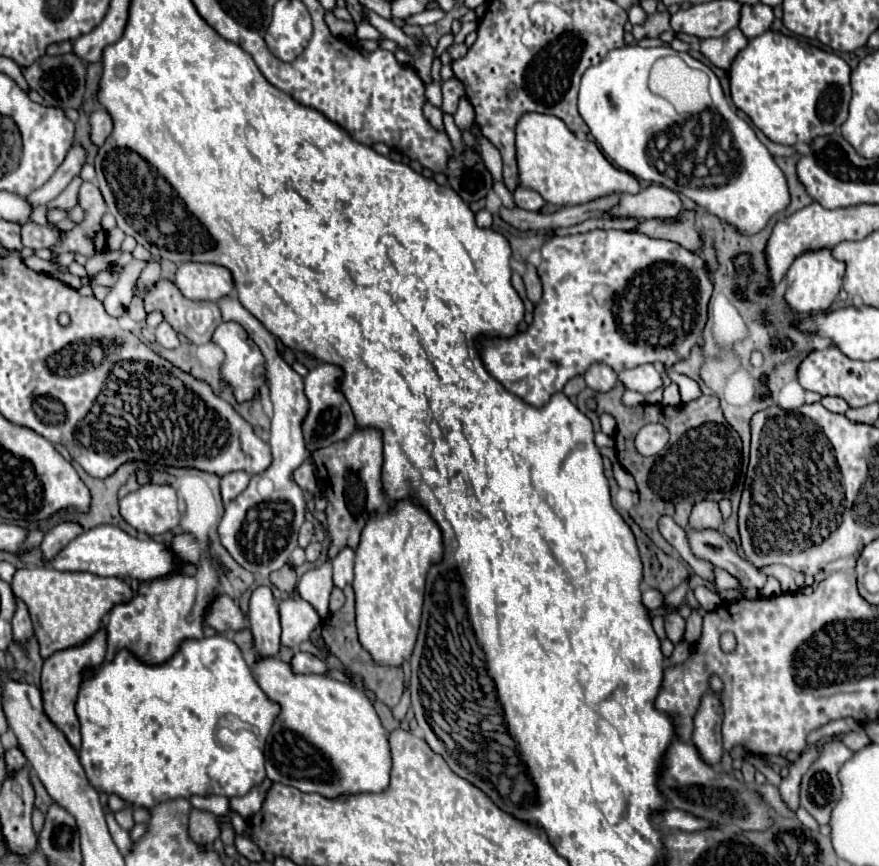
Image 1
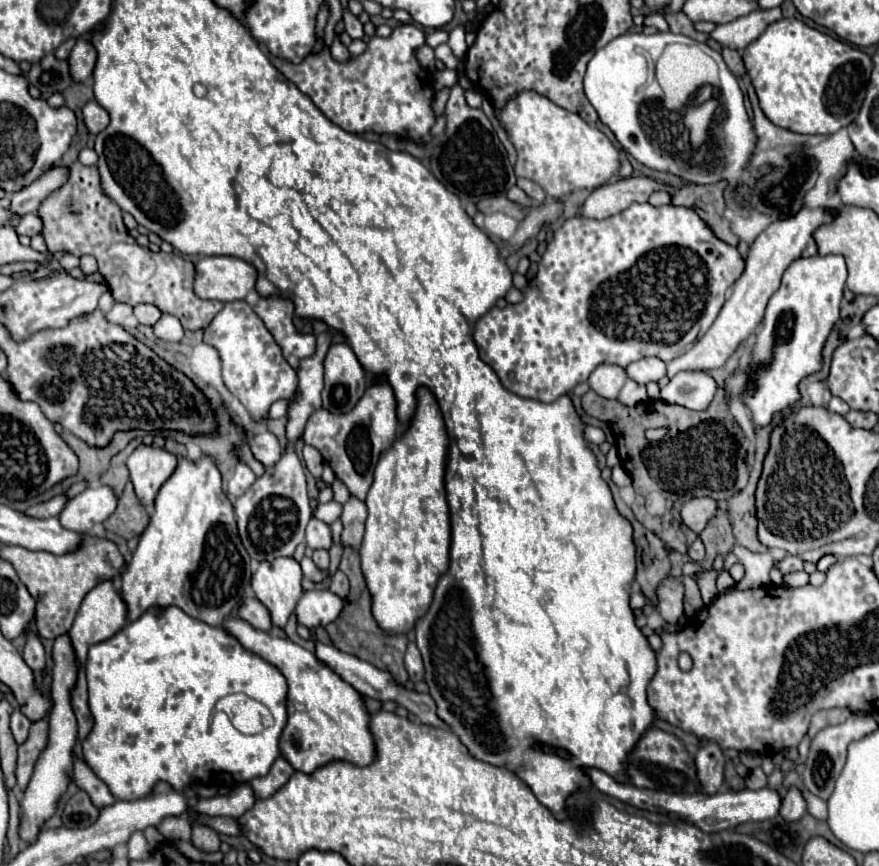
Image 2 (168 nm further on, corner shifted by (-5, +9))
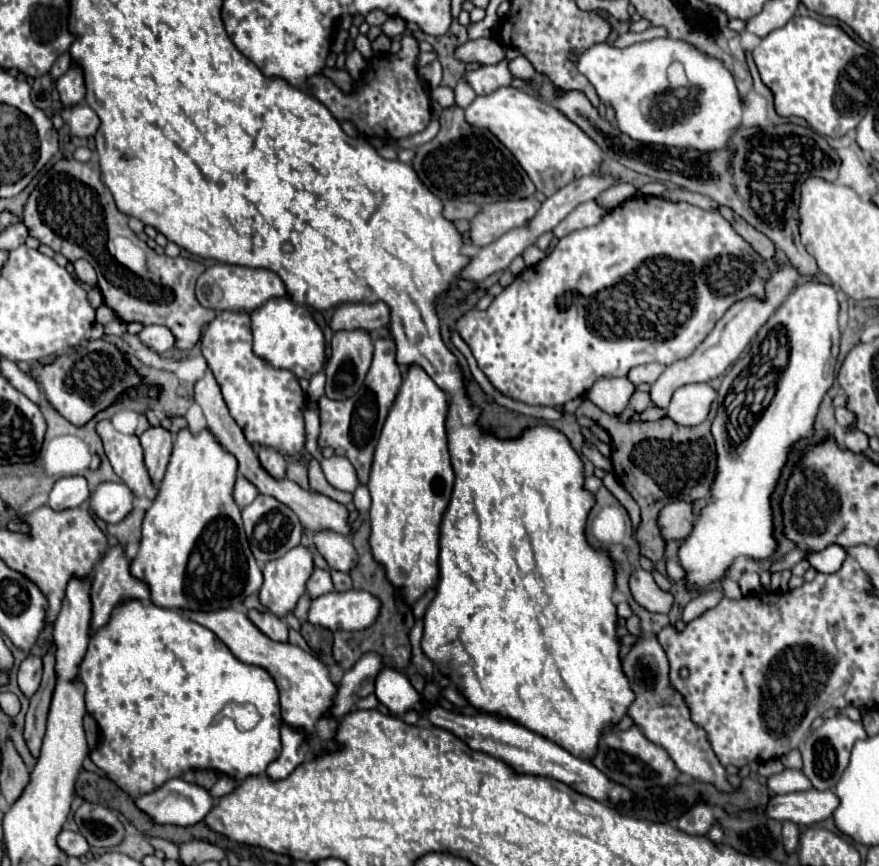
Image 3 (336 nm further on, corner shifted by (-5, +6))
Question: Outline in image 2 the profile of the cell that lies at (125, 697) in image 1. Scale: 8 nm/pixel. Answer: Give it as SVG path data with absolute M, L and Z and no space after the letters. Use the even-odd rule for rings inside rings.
M151 607L111 639L91 645L85 675L95 725L89 739L83 741L83 755L95 775L107 783L117 799L141 799L141 795L149 795L157 781L173 783L177 791L195 781L235 787L267 775L271 763L279 755L279 733L287 719L287 683L281 671L265 659L245 651L239 641L221 627L211 627L193 619L179 607Z

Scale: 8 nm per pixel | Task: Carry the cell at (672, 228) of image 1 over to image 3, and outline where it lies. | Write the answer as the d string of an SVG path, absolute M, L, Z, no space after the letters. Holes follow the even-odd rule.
M719 206L717 208L721 212L721 216L733 226L733 230L737 230L737 234L741 234L741 238L745 238L745 242L749 242L753 246L753 250L757 250L757 254L761 254L761 258L765 260L771 260L773 254L775 254L775 246L773 242L761 234L759 230L755 230L753 226L749 226L741 216L737 216L731 208L727 206Z

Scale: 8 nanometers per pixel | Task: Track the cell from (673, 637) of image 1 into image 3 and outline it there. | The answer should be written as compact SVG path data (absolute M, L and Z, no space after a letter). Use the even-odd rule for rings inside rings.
M637 568L633 574L631 574L631 580L629 580L629 586L631 586L631 594L633 598L643 606L647 608L649 612L659 612L659 614L669 614L671 606L673 606L673 594L671 592L663 592L653 576L649 572L645 572L643 568Z

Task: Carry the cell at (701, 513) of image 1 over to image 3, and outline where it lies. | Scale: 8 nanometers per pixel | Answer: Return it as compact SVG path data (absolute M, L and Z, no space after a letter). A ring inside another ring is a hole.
M671 502L661 510L659 516L659 526L663 532L665 540L685 540L691 530L693 530L693 522L695 522L697 514L693 510L691 502Z

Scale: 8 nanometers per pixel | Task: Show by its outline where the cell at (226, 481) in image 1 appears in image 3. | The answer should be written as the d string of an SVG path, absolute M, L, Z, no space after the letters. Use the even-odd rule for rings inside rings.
M237 474L237 482L235 482L233 498L235 498L235 502L239 504L239 508L243 508L243 506L247 506L249 502L253 502L253 498L255 498L257 494L259 494L257 488L255 488L245 476Z

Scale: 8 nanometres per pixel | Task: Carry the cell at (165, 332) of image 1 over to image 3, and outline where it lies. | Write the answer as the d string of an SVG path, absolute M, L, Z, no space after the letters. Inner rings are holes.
M145 326L139 332L139 338L145 346L153 348L159 354L163 354L175 346L175 338L173 338L173 334L169 334L169 330L165 330L165 326Z

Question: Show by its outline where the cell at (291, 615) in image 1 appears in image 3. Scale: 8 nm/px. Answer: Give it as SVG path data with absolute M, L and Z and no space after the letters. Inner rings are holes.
M363 590L329 592L311 602L309 622L327 630L365 630L379 612L379 600Z

